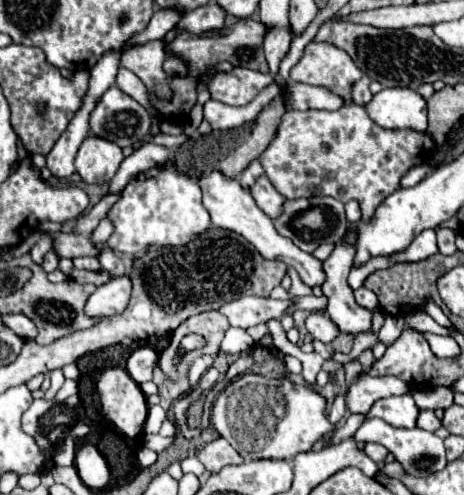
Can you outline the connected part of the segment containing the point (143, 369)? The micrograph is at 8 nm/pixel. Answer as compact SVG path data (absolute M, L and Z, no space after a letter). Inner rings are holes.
M144 346L144 348L138 348L138 350L134 350L134 352L130 354L126 370L128 370L128 374L132 376L134 382L142 384L142 382L146 382L146 380L152 380L152 370L154 370L156 362L158 362L156 350Z

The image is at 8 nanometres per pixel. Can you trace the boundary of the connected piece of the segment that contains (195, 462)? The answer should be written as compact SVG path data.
M186 458L186 460L182 460L180 462L182 464L182 472L192 472L192 474L196 474L196 476L200 476L202 472L204 472L204 466L200 464L200 460L198 458Z

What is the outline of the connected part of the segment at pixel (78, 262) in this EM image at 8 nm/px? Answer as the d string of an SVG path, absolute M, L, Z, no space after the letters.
M80 256L72 260L76 268L84 268L84 270L100 270L100 262L94 256Z

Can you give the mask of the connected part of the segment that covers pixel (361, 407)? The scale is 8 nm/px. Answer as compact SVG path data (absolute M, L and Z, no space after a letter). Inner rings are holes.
M362 372L360 376L356 376L354 384L346 394L346 406L352 414L366 414L374 406L374 402L404 392L410 392L410 386L396 376L372 378L366 372Z

